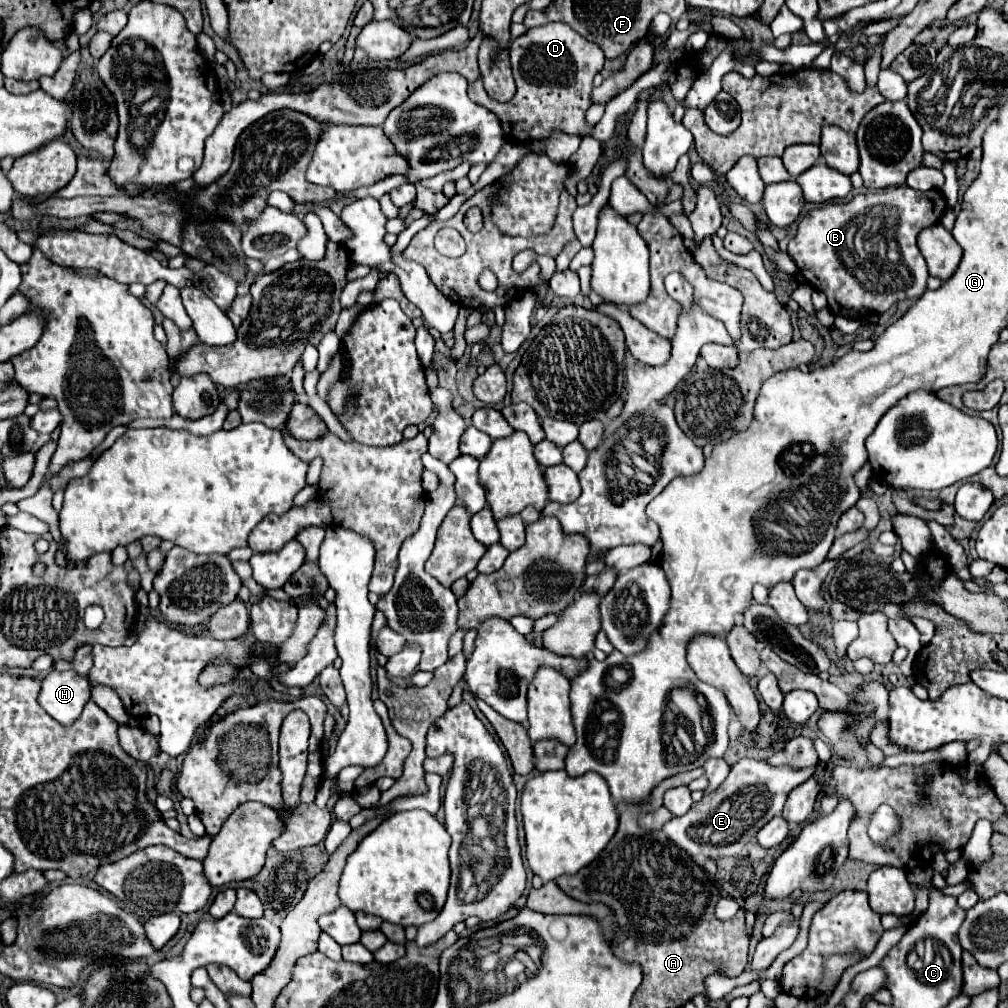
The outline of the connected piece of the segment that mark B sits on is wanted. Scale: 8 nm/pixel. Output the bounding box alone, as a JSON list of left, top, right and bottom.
[787,186,947,320]

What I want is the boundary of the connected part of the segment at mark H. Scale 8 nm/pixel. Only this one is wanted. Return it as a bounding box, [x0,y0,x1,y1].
[39,670,91,724]

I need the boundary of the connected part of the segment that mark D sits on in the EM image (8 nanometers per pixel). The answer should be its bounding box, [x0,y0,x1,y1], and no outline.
[469,22,605,142]

